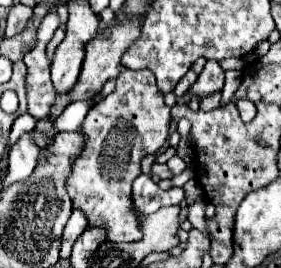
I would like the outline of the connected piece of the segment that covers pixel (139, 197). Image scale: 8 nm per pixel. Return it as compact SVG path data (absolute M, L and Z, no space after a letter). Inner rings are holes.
M141 174L133 182L133 194L135 194L135 210L141 216L153 214L155 210L171 204L181 204L183 190L181 187L172 187L171 190L161 190L153 180L151 174Z

